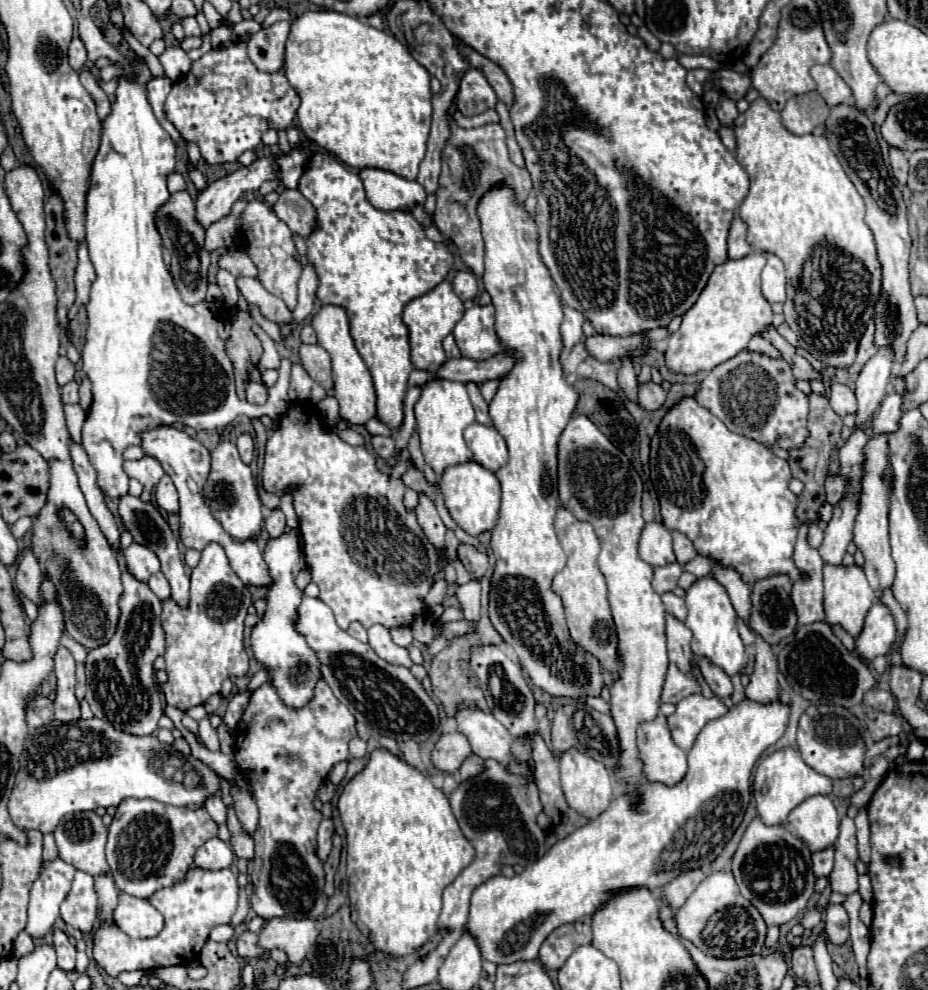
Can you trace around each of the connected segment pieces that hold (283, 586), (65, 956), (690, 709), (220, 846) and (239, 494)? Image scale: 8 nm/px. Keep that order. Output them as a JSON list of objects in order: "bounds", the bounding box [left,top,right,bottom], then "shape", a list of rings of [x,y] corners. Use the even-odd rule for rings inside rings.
[{"bounds":[251,529,321,709],"shape":[[[297,529],[281,535],[281,539],[269,539],[263,555],[273,583],[267,587],[267,609],[259,617],[251,631],[251,651],[261,667],[269,671],[269,683],[281,697],[281,701],[291,709],[301,709],[313,699],[317,681],[321,679],[321,661],[317,653],[309,647],[305,635],[297,631],[297,609],[303,599],[303,591],[295,585],[295,577],[305,567],[305,557],[301,551],[301,537]]]},{"bounds":[53,929,75,971],"shape":[[[53,929],[53,945],[57,951],[57,965],[63,971],[73,971],[75,969],[75,947],[69,943],[69,937],[61,929]]]},{"bounds":[667,693,727,751],"shape":[[[701,693],[689,695],[677,703],[673,715],[667,717],[671,737],[677,747],[689,751],[699,735],[699,731],[713,719],[727,713],[727,707],[717,699],[705,699]]]},{"bounds":[195,837,233,869],"shape":[[[213,837],[207,843],[203,843],[195,853],[195,865],[201,869],[225,869],[231,863],[233,863],[233,849],[219,837]]]},{"bounds":[203,441,263,543],"shape":[[[221,441],[213,453],[211,453],[211,471],[207,477],[207,483],[203,487],[203,497],[207,507],[211,509],[211,515],[223,525],[223,529],[227,531],[227,535],[237,541],[237,543],[245,543],[245,541],[255,541],[261,535],[261,527],[263,527],[263,505],[259,501],[257,495],[257,487],[255,487],[255,479],[253,473],[249,469],[249,465],[245,465],[239,459],[237,447],[229,441]]]}]

